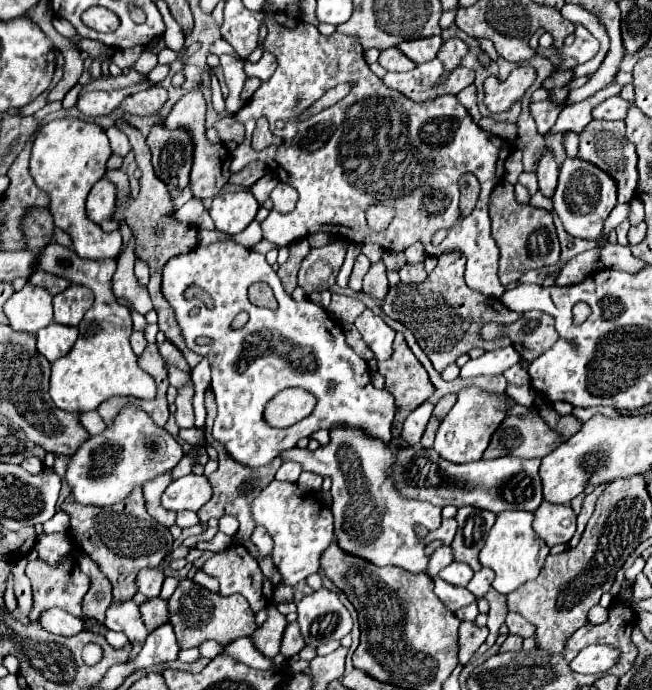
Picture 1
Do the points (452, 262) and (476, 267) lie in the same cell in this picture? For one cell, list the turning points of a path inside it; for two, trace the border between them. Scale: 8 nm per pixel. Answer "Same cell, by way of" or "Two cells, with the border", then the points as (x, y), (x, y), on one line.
Two cells, with the border (455, 251), (461, 252), (466, 257), (464, 278), (467, 287), (483, 293), (483, 295), (493, 297), (493, 299), (501, 300)

